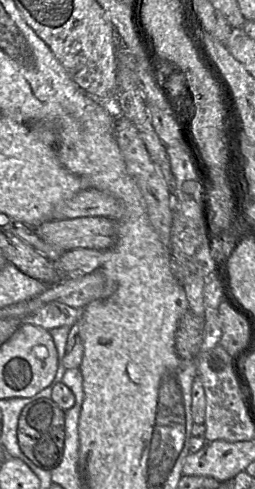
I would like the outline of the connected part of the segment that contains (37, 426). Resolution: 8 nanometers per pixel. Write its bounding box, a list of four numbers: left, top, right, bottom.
[17,398,65,471]

